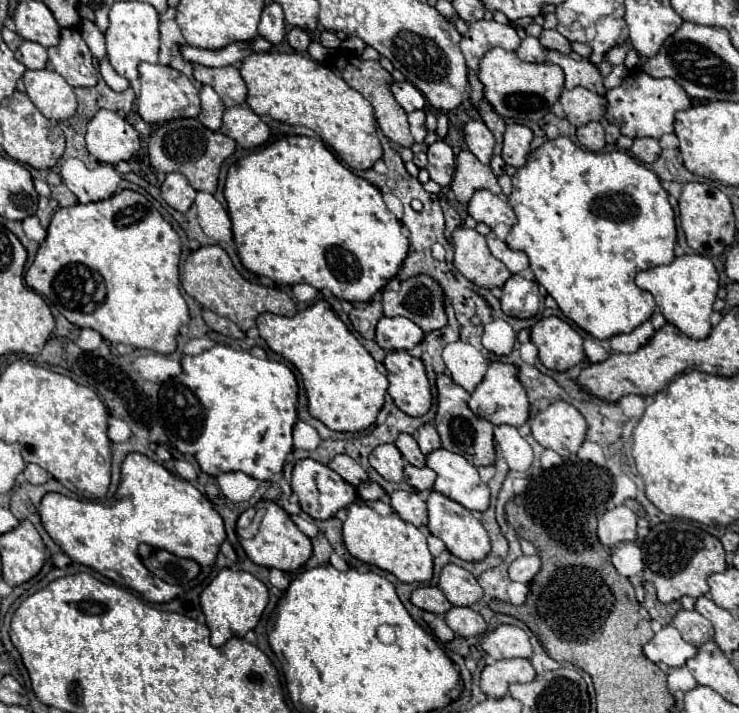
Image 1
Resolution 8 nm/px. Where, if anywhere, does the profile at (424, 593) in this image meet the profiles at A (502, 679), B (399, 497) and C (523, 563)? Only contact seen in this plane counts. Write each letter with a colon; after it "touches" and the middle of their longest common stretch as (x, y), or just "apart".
A: apart
B: apart
C: apart

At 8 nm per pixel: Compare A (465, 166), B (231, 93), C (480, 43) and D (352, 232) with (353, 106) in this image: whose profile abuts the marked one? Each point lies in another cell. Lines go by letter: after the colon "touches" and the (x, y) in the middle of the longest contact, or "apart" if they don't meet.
A: apart
B: touches (244, 82)
C: apart
D: touches (345, 163)

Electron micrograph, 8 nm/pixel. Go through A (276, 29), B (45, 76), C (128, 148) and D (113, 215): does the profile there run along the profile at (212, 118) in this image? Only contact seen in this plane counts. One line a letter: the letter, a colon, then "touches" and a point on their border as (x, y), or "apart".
A: apart
B: apart
C: apart
D: apart

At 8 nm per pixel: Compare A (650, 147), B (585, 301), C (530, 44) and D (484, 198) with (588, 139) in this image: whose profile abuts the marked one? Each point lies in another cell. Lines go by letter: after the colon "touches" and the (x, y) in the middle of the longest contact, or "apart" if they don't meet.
A: apart
B: touches (590, 150)
C: apart
D: apart

